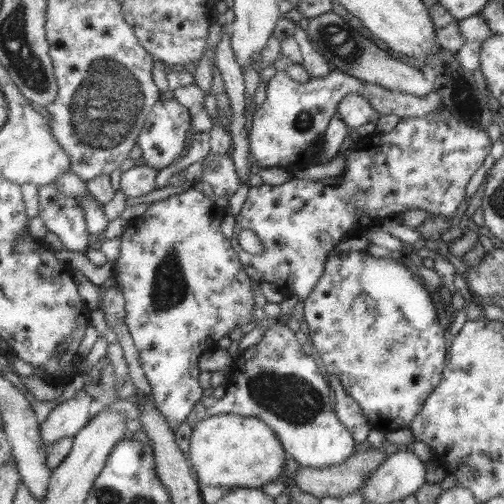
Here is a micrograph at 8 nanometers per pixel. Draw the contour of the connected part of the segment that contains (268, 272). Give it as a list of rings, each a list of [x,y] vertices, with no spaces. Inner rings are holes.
[[[446,105],[424,117],[401,118],[391,132],[374,132],[360,139],[357,144],[356,150],[346,159],[345,169],[337,185],[325,186],[319,181],[293,176],[280,185],[262,183],[249,187],[247,200],[239,216],[235,216],[236,224],[230,245],[238,255],[242,270],[250,278],[276,284],[282,294],[298,295],[299,300],[304,301],[322,276],[326,256],[334,251],[341,240],[348,235],[370,230],[376,224],[380,225],[384,218],[398,216],[405,210],[424,209],[428,213],[452,218],[460,202],[465,199],[466,186],[474,172],[482,167],[486,156],[499,150],[492,144],[487,131],[460,122]],[[241,231],[252,231],[264,249],[258,254],[242,249],[237,239]]]

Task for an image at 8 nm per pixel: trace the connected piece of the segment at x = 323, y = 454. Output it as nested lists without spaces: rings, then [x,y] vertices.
[[[267,323],[265,331],[260,342],[240,351],[231,364],[224,397],[202,396],[188,415],[188,424],[196,426],[200,420],[220,414],[254,417],[272,428],[286,454],[300,466],[320,468],[344,462],[360,447],[336,417],[328,400],[329,381],[318,369],[317,356],[302,352],[295,332],[287,323]]]

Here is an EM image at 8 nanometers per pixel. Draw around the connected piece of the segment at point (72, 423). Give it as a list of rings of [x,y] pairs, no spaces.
[[[80,391],[76,397],[61,402],[50,411],[46,421],[40,424],[40,437],[46,446],[56,439],[76,436],[76,433],[90,420],[90,406],[94,398],[86,391]]]

